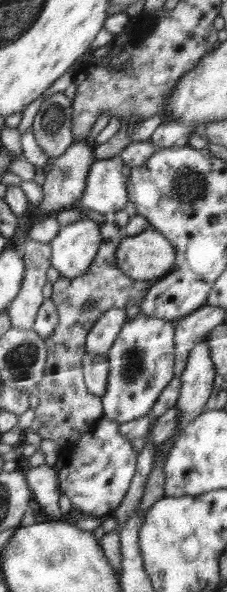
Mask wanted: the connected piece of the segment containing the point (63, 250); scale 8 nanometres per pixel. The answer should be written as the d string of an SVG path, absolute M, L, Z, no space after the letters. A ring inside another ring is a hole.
M88 217L64 225L48 243L52 247L52 265L60 276L78 278L93 264L101 248L100 225Z

